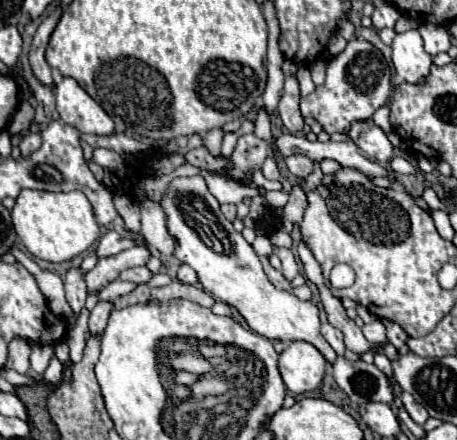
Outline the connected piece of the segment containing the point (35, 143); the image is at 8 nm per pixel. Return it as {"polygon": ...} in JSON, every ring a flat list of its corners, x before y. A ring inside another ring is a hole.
{"polygon":[[28,133,28,135,24,135,22,141,20,141,20,151,22,151,22,155,24,155,24,157,30,155,32,151,36,151,36,149,40,147,40,143,42,143,40,133]]}

